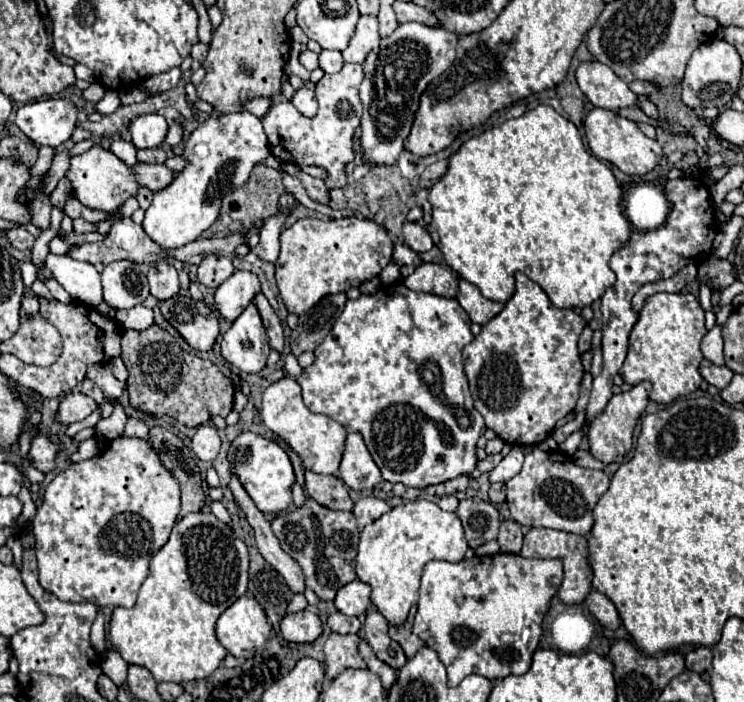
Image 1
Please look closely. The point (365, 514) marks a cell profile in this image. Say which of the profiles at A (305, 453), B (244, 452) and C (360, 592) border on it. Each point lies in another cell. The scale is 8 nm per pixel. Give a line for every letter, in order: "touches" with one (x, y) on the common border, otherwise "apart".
A: apart
B: apart
C: apart

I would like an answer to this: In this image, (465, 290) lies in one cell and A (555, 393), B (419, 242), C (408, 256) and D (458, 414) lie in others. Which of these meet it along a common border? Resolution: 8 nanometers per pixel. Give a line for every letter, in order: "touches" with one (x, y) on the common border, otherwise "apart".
A: touches (493, 316)
B: apart
C: apart
D: touches (463, 309)

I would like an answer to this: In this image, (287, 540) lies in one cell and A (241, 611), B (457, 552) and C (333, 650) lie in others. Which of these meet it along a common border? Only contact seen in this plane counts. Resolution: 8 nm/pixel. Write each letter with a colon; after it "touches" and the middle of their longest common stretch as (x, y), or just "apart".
A: apart
B: touches (356, 555)
C: apart

